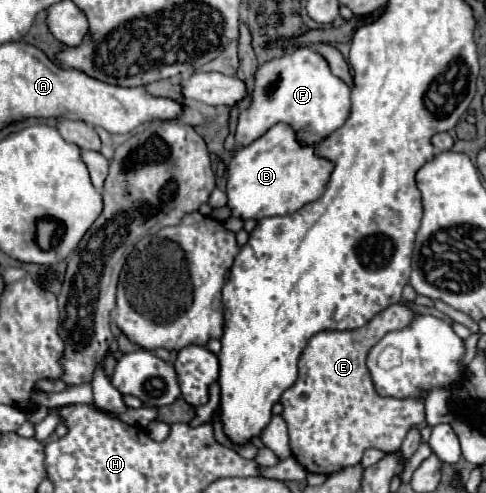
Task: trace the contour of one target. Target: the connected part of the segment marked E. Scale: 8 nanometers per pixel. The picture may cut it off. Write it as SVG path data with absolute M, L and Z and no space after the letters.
M395 304L353 332L319 332L307 342L299 358L299 378L279 398L283 404L281 416L289 428L293 458L307 472L333 474L355 466L367 448L379 448L387 454L395 452L407 432L425 422L423 400L381 398L365 366L369 348L387 332L405 328L413 320L413 314L417 312L409 306Z

